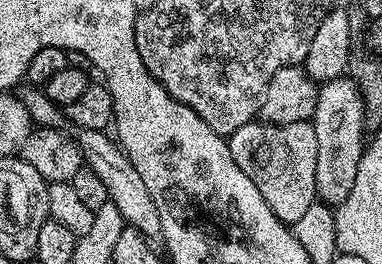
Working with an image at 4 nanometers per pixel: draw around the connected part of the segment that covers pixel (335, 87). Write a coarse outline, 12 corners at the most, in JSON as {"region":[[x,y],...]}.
{"region":[[350,78],[320,86],[315,193],[338,205],[365,146]]}

